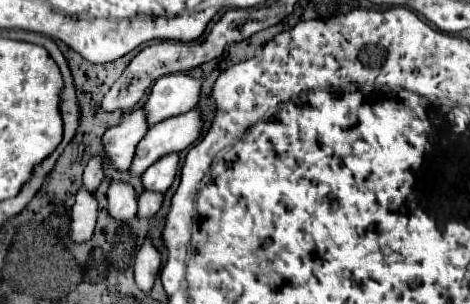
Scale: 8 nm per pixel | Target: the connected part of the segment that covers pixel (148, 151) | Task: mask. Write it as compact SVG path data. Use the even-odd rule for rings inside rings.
M197 108L187 114L163 120L161 124L155 124L137 144L129 174L141 176L161 156L183 152L189 144L193 144L199 138L199 134L201 134L201 118Z

